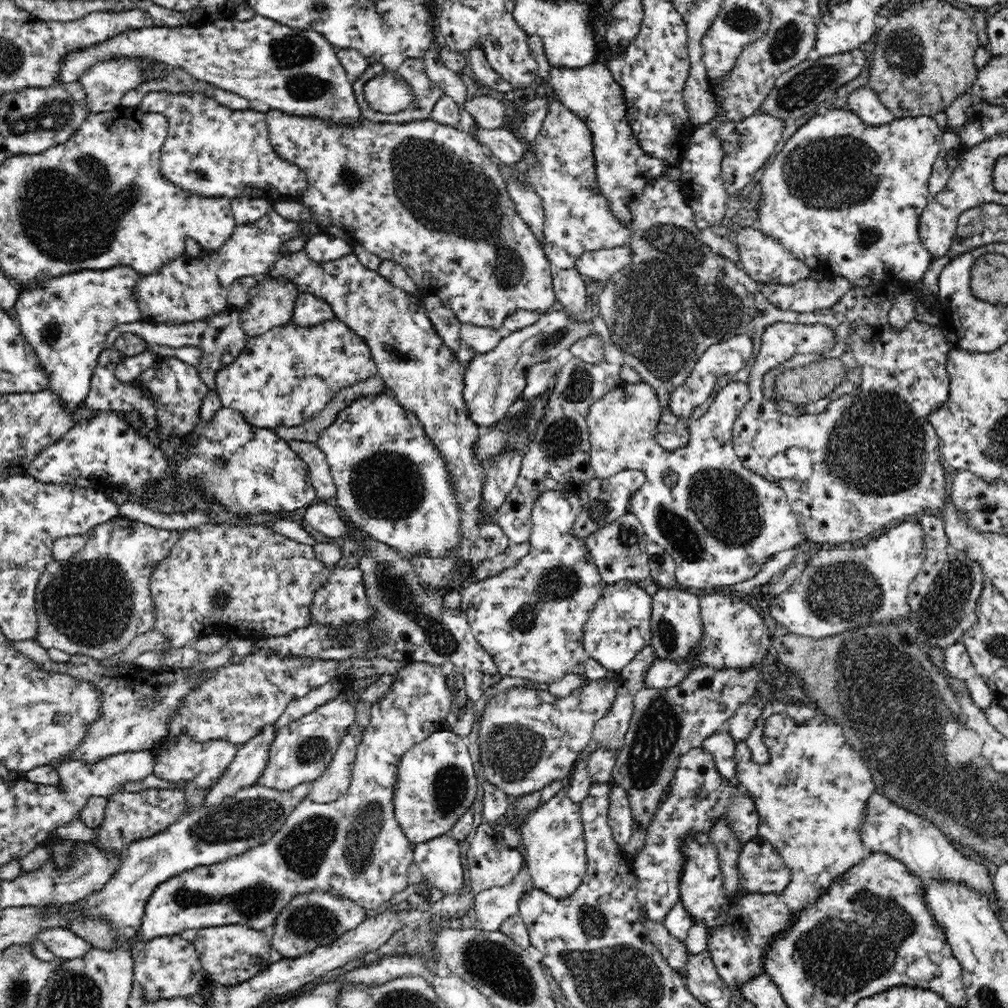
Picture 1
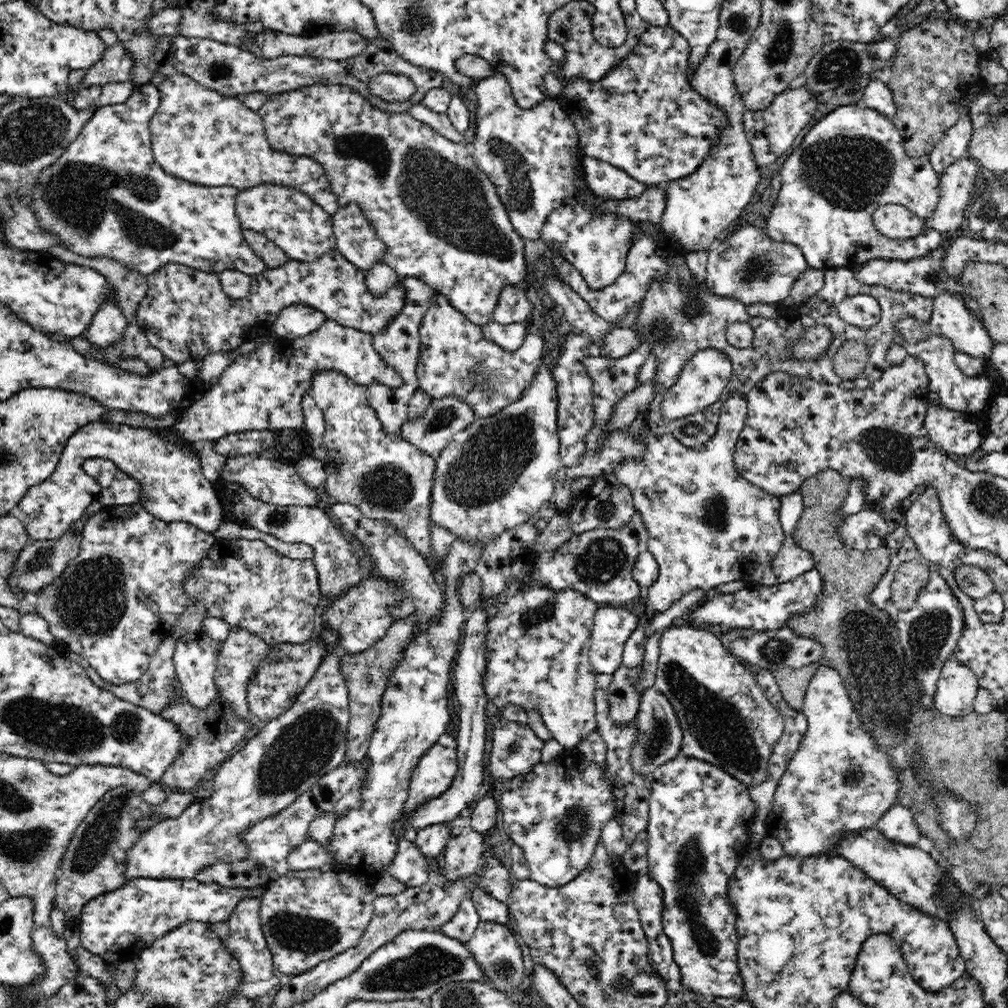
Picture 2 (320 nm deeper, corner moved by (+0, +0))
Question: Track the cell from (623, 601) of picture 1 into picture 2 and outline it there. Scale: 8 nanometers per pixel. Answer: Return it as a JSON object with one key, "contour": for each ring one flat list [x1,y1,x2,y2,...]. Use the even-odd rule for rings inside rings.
{"contour":[[603,606,597,609,591,628,589,659,597,674,610,675,621,665,622,651,638,626,630,606]]}

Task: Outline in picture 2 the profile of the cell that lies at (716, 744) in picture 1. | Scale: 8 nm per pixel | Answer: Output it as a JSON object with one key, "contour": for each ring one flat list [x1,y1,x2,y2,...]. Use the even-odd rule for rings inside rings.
{"contour":[[678,754,654,768,649,800,649,839,646,872,662,888,664,913,662,933,672,943,672,961,681,972,679,988,707,998,730,996,744,999,745,990,738,968,735,909,727,894,738,863,752,844,756,807,746,786,730,773,703,760]]}

